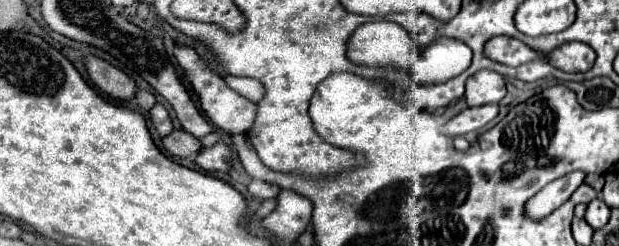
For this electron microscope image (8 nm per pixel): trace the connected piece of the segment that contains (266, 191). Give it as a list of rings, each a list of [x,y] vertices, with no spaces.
[[[259,179],[251,181],[247,189],[249,189],[249,193],[251,193],[253,197],[257,197],[257,199],[273,199],[273,197],[277,197],[279,191],[281,191],[277,185],[265,183],[265,181],[259,181]]]

